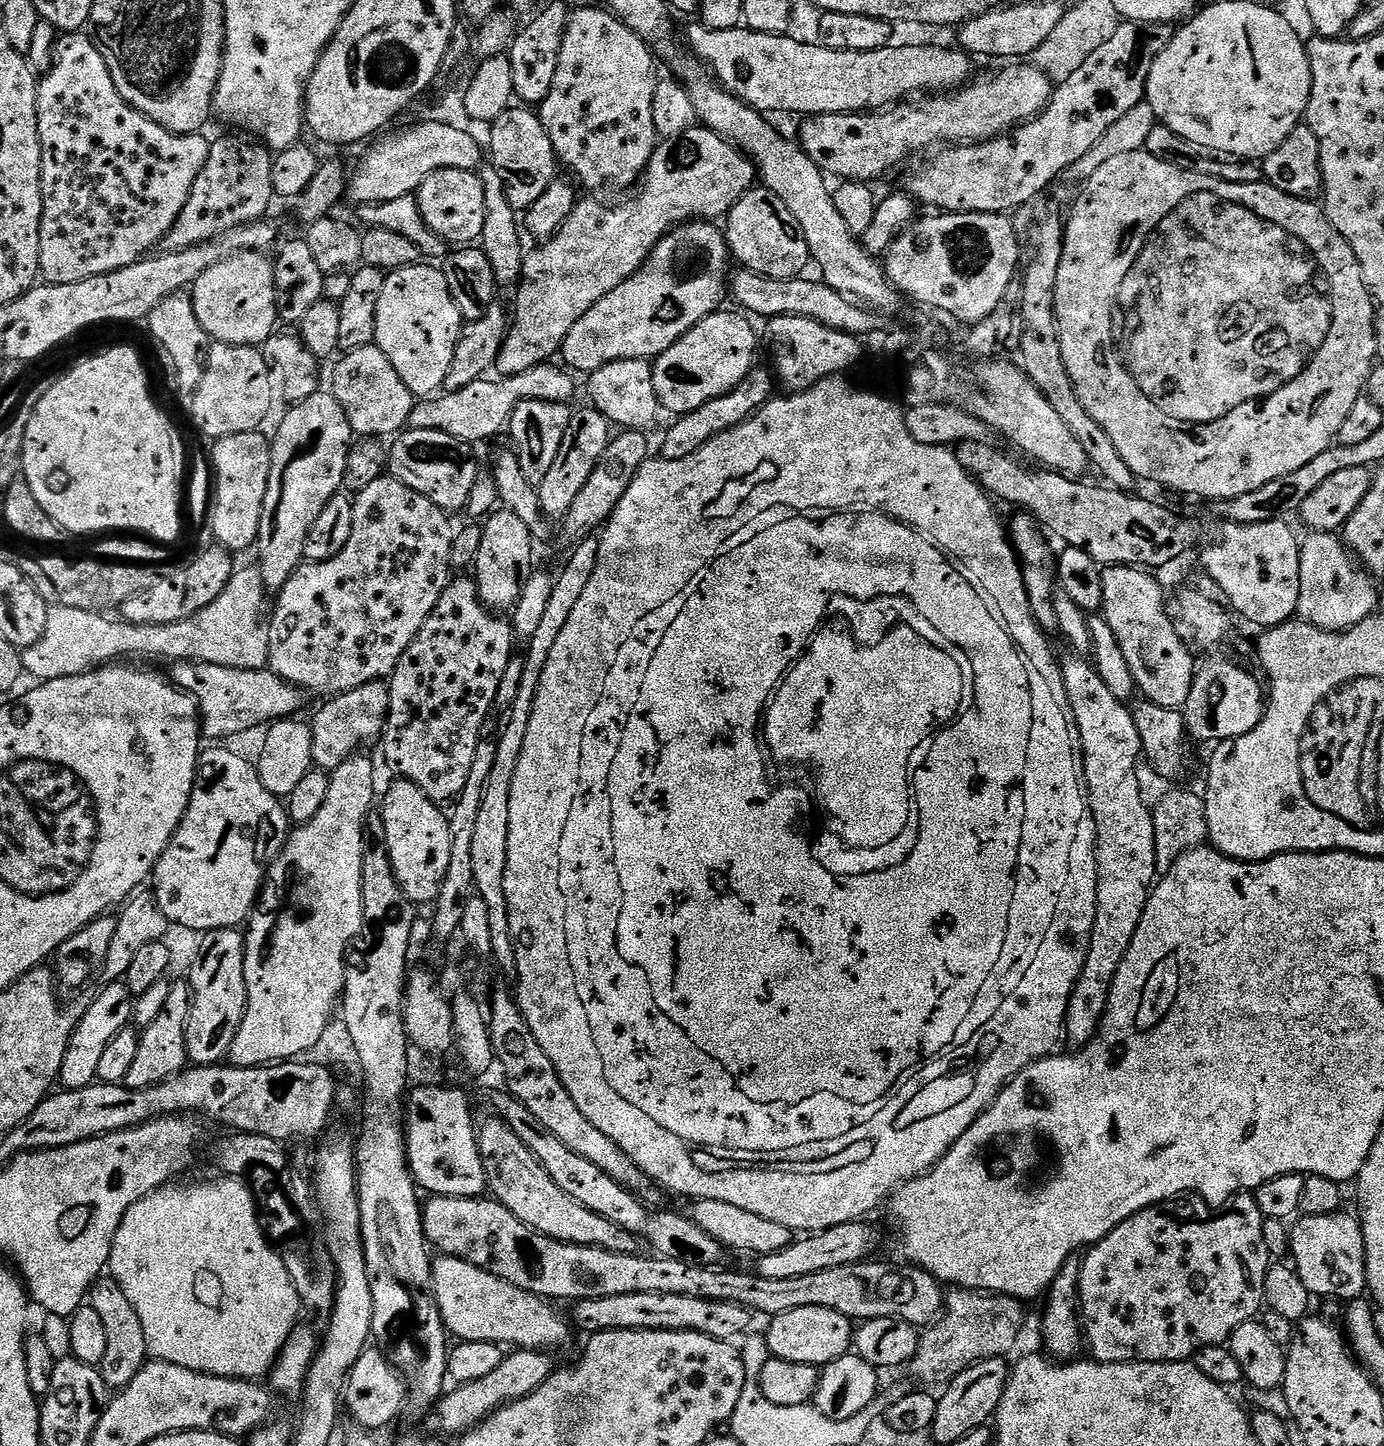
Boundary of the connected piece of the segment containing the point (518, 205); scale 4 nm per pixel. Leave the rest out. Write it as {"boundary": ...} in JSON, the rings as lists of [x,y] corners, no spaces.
{"boundary":[[[513,106],[508,108],[490,125],[492,133],[486,140],[486,148],[492,151],[490,163],[498,175],[502,177],[502,186],[506,190],[506,198],[510,206],[517,210],[527,210],[546,194],[546,190],[557,179],[558,161],[556,151],[550,142],[550,134],[546,134],[546,126],[542,126],[539,115],[531,107]]]}

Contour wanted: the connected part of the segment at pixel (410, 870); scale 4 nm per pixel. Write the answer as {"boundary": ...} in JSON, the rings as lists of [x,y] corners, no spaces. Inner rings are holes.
{"boundary":[[[399,778],[393,779],[393,784],[389,786],[388,793],[383,793],[382,804],[384,800],[384,840],[382,840],[383,847],[388,850],[388,857],[392,863],[392,872],[396,876],[397,882],[400,884],[400,888],[408,895],[409,900],[417,906],[423,906],[423,904],[431,905],[438,898],[440,893],[440,887],[442,882],[446,878],[446,866],[450,866],[450,842],[452,841],[452,835],[450,834],[450,826],[448,825],[449,817],[444,816],[442,813],[441,805],[435,804],[430,797],[426,794],[422,794],[422,790],[418,786],[414,786],[409,780],[402,780]]]}

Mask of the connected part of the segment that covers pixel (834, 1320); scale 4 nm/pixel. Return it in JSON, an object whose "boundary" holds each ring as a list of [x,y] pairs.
{"boundary":[[[805,1306],[771,1317],[769,1324],[772,1325],[766,1331],[768,1349],[775,1359],[786,1362],[806,1362],[823,1366],[849,1355],[854,1344],[854,1322],[838,1314],[838,1310]]]}

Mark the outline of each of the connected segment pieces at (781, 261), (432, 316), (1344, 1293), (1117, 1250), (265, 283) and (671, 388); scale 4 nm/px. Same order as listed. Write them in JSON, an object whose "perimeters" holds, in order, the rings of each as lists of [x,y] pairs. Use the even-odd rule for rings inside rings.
{"perimeters":[[[[754,186],[728,211],[726,217],[726,239],[733,261],[740,263],[741,269],[756,272],[766,278],[795,280],[804,267],[809,267],[810,257],[806,246],[806,234],[798,226],[794,214],[790,214],[786,202],[778,198],[770,189]]],[[[428,264],[391,269],[384,277],[376,315],[374,343],[390,358],[390,366],[398,370],[398,378],[406,382],[416,398],[432,398],[443,389],[462,331],[462,317],[443,271]]],[[[1341,1210],[1321,1216],[1300,1216],[1291,1225],[1290,1260],[1313,1297],[1329,1296],[1332,1300],[1351,1302],[1365,1295],[1364,1231],[1360,1228],[1359,1219],[1355,1215],[1347,1216],[1346,1212]]],[[[1189,1194],[1164,1204],[1155,1204],[1122,1222],[1106,1238],[1091,1245],[1083,1253],[1080,1266],[1080,1299],[1078,1312],[1082,1317],[1082,1332],[1086,1337],[1086,1348],[1092,1351],[1091,1359],[1101,1364],[1167,1364],[1169,1360],[1188,1360],[1196,1353],[1215,1344],[1224,1344],[1238,1326],[1261,1315],[1264,1303],[1264,1283],[1270,1267],[1268,1260],[1268,1240],[1264,1237],[1266,1221],[1258,1210],[1255,1195],[1233,1196],[1223,1208],[1213,1210],[1200,1196]]],[[[235,252],[206,270],[190,289],[194,314],[213,341],[263,345],[278,328],[273,261],[264,252]]],[[[721,310],[702,318],[702,322],[698,322],[684,336],[680,336],[678,342],[674,342],[674,346],[670,346],[660,356],[655,357],[652,364],[654,390],[661,409],[665,413],[693,412],[698,410],[698,406],[702,406],[714,398],[725,396],[731,388],[738,386],[738,382],[742,382],[742,378],[746,378],[746,374],[757,363],[756,332],[752,329],[751,324],[753,321],[747,315],[736,312]]]]}

